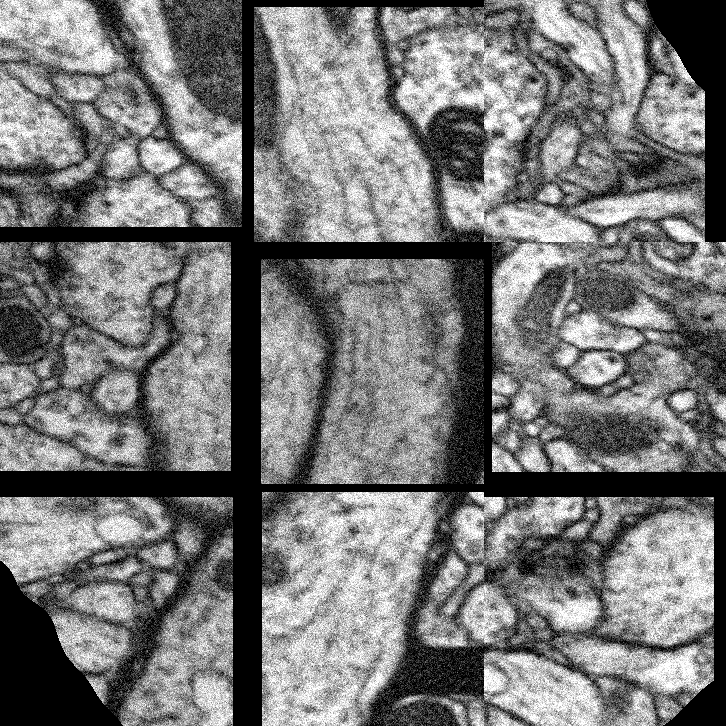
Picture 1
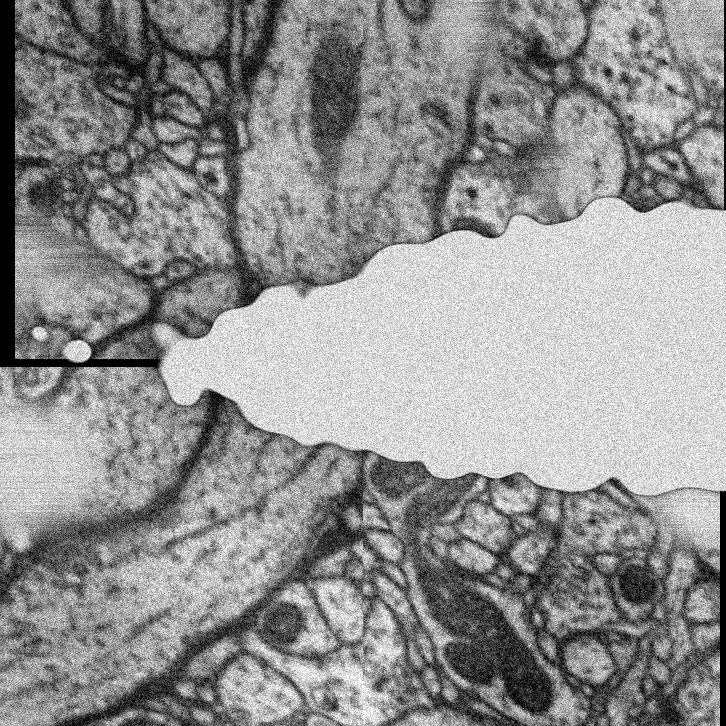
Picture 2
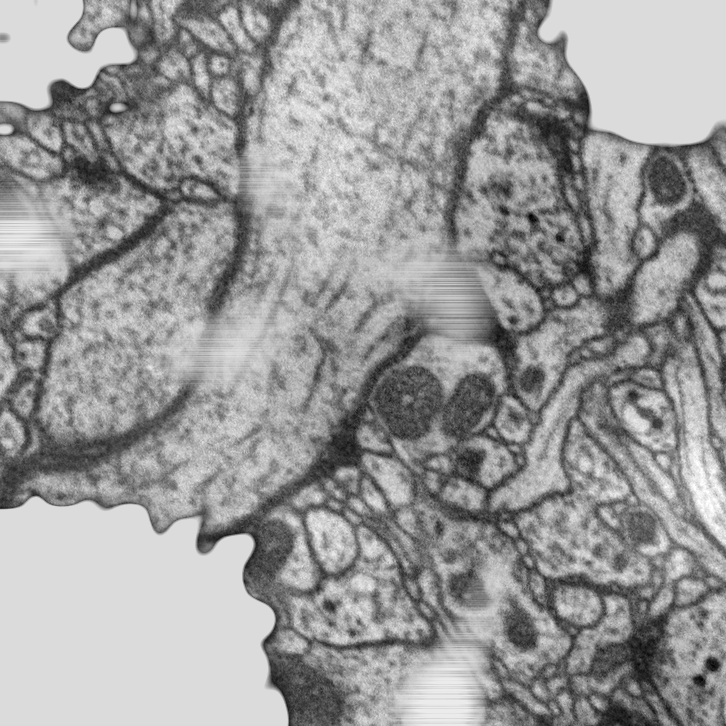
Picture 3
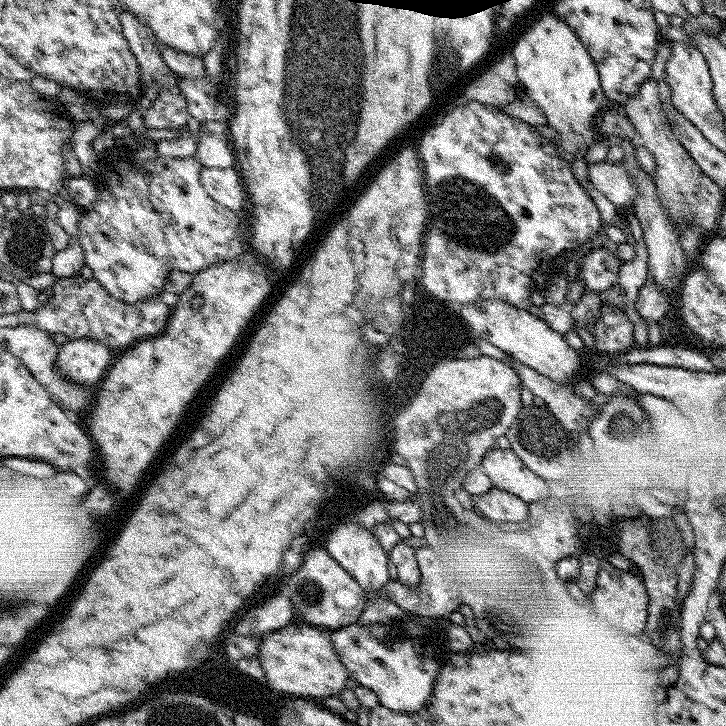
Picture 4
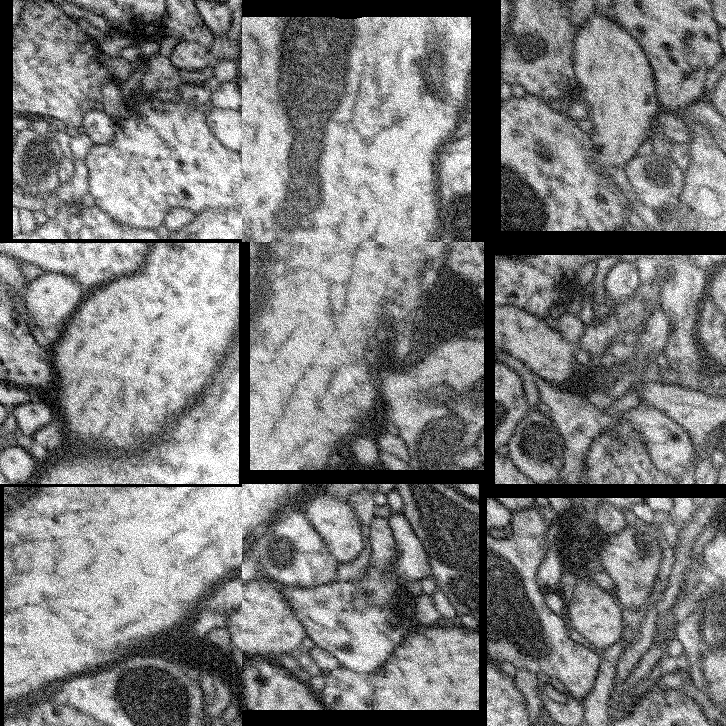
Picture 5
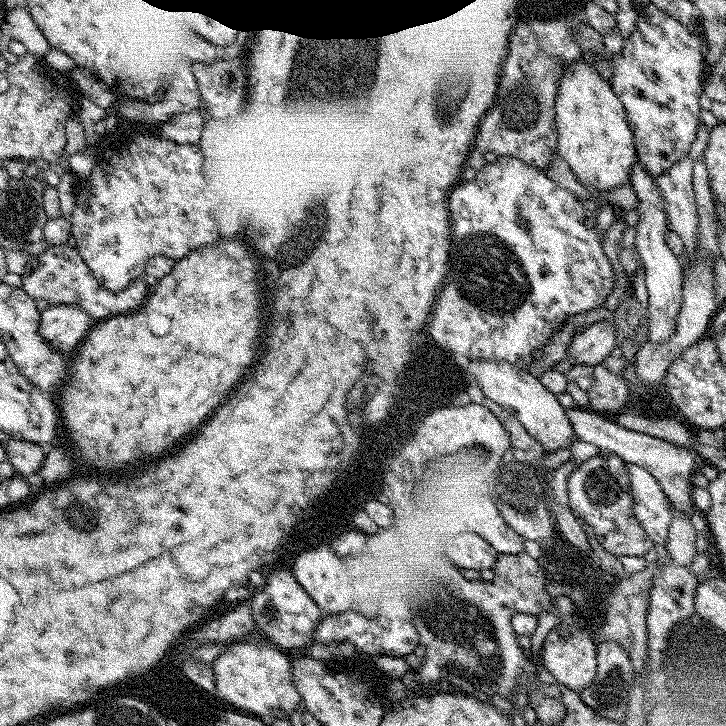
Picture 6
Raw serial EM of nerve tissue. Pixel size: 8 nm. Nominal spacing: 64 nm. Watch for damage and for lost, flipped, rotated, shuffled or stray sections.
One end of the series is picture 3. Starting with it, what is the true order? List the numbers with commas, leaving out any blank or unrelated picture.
3, 2, 5, 4, 6, 1

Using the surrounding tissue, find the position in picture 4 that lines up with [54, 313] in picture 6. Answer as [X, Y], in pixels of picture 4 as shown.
[78, 344]

